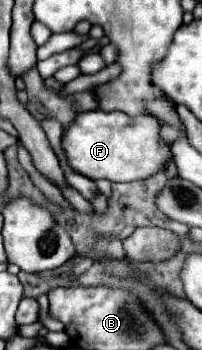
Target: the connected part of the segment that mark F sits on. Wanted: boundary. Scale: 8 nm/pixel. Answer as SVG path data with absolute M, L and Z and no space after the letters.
M84 111L74 117L62 135L68 165L88 179L136 181L164 169L170 149L160 143L158 123L154 117L128 117L122 111Z

